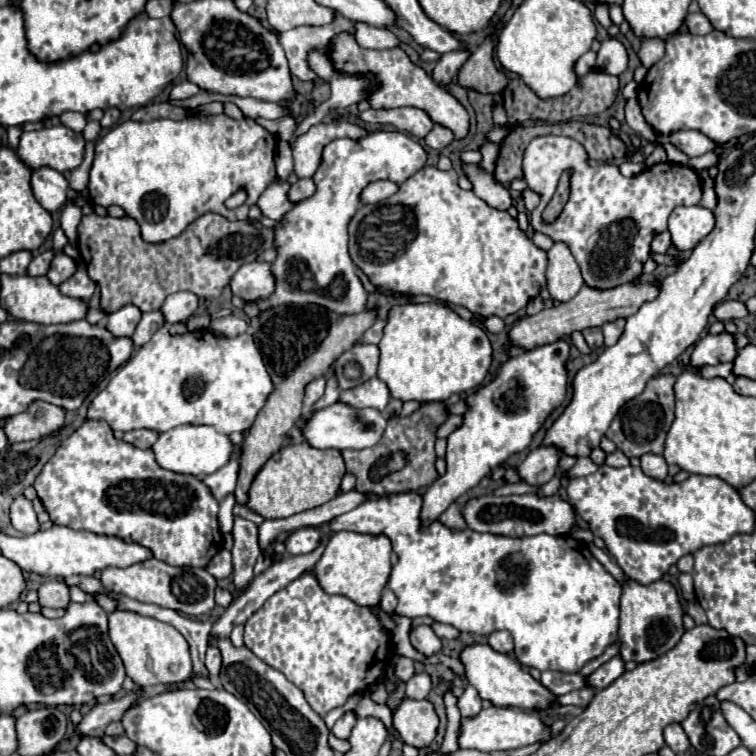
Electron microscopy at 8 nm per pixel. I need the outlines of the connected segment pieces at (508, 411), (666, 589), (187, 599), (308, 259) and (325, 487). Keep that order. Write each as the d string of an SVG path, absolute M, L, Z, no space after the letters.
M558 340L510 358L500 366L498 376L490 384L466 398L470 410L464 414L464 424L448 436L448 470L422 494L422 526L436 522L452 502L474 488L492 468L530 446L532 436L538 432L546 416L560 406L566 396L568 350L570 344L566 340Z
M630 580L628 584L624 584L620 598L620 630L618 630L620 658L624 662L630 660L648 662L672 650L684 634L682 616L684 612L678 602L676 588L670 582L658 580L644 586Z
M156 558L128 566L128 568L106 568L100 574L100 582L102 586L106 586L106 590L114 594L122 594L126 598L132 598L144 604L172 608L180 614L202 616L202 614L212 612L212 608L216 606L214 604L216 580L204 568L174 568Z
M368 132L352 140L332 140L322 150L322 160L312 176L316 192L286 212L274 230L276 260L270 264L276 280L274 292L256 302L260 310L280 304L316 302L338 314L356 314L366 308L366 290L356 276L356 266L348 254L348 222L360 206L362 190L376 180L392 180L402 184L426 164L426 152L420 142L404 132Z
M306 440L282 446L282 450L276 452L254 478L248 508L264 518L288 518L300 514L332 500L340 490L344 474L346 466L340 450L318 450Z

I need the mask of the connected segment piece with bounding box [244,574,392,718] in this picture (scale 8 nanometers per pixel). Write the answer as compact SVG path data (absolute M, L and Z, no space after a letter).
M312 574L290 582L246 620L244 644L296 684L310 708L322 718L332 708L342 706L350 694L380 682L392 660L390 636L378 618L346 596L326 594Z

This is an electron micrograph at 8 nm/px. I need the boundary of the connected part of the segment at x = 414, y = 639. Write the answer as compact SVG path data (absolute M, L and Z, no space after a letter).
M424 624L410 630L410 642L418 652L422 652L426 656L440 652L440 648L442 648L440 638L434 634L434 630L430 626L424 626Z

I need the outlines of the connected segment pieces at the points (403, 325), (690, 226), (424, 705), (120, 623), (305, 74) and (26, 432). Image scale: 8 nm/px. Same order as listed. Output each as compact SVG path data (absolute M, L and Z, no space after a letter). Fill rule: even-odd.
M434 302L394 306L378 346L378 378L388 386L390 396L402 402L444 402L452 394L470 392L484 382L492 366L486 330Z
M678 206L672 210L668 220L668 230L672 234L672 244L684 252L700 244L714 228L714 214L702 206Z
M404 698L400 708L394 712L394 728L402 736L404 744L414 746L418 750L428 748L436 738L438 716L434 706L428 700L410 700Z
M116 610L108 614L108 634L124 662L126 674L134 680L136 686L172 684L190 678L192 660L188 654L188 642L174 626L168 626L156 618L140 616L136 612Z
M334 12L334 20L330 24L300 26L300 28L292 28L288 32L278 34L280 44L290 62L291 73L303 81L317 82L320 80L316 72L312 72L312 68L308 66L310 50L318 50L320 54L328 56L334 38L342 32L354 36L354 26L356 22L344 18L340 12Z
M34 402L26 412L16 414L6 420L4 432L8 442L26 442L40 440L64 424L64 410L52 404ZM42 410L42 416L36 416Z

